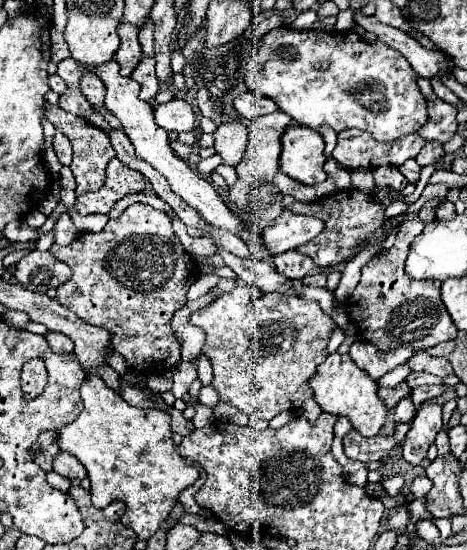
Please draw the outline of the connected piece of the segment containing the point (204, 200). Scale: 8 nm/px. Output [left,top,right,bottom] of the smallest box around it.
[95,61,263,249]

